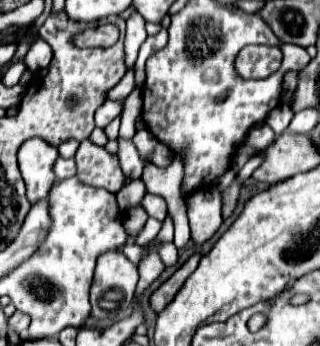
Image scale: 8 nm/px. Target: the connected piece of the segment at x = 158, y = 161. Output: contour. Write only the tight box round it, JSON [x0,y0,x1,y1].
[149,143,173,167]

